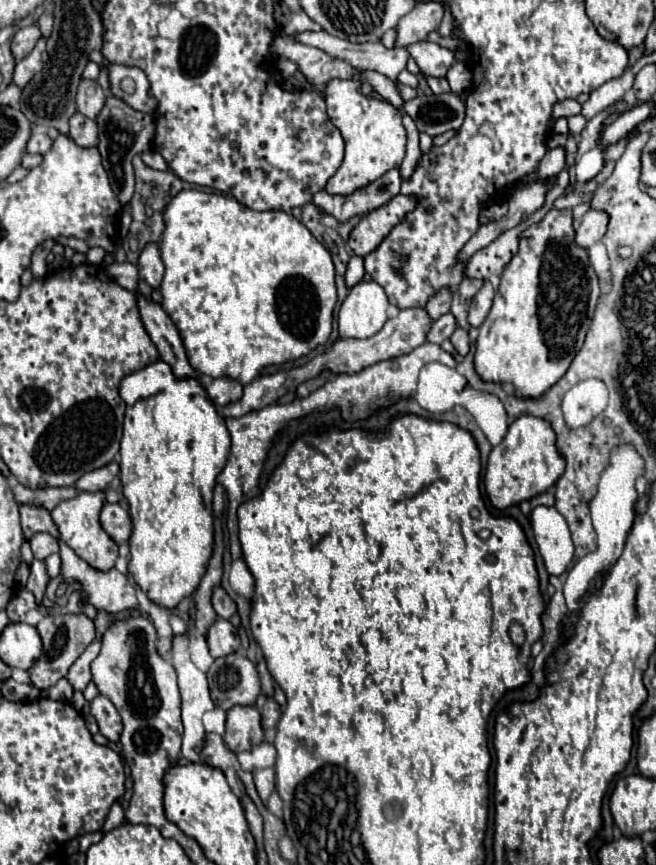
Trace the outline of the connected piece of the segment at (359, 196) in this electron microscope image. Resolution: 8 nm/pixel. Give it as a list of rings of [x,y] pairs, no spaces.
[[[388,170],[382,178],[374,180],[370,186],[356,190],[350,196],[330,196],[328,192],[320,190],[312,196],[312,204],[322,212],[334,216],[338,222],[346,222],[352,216],[362,216],[378,206],[386,204],[394,194],[400,192],[400,170]]]

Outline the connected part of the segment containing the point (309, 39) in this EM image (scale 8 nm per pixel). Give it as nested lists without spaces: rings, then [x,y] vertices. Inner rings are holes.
[[[298,32],[294,34],[294,40],[306,46],[314,46],[318,50],[324,50],[332,58],[346,60],[354,68],[366,68],[376,70],[390,80],[396,80],[396,76],[406,68],[408,54],[404,48],[388,50],[380,42],[364,42],[364,44],[352,44],[340,38],[334,38],[326,32]]]

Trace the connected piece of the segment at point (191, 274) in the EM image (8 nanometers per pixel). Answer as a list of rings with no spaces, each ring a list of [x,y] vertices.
[[[182,190],[178,196],[174,196],[170,200],[170,204],[164,212],[164,222],[166,222],[166,228],[164,228],[164,234],[160,240],[160,252],[162,252],[164,266],[166,266],[164,280],[160,286],[162,308],[166,310],[166,314],[174,322],[174,326],[178,328],[182,344],[186,348],[186,356],[190,360],[190,366],[196,372],[206,374],[210,378],[228,376],[228,378],[234,378],[242,384],[250,384],[254,378],[260,376],[260,372],[266,366],[276,366],[276,364],[298,360],[298,358],[310,354],[312,350],[316,350],[318,346],[326,344],[326,340],[330,338],[330,332],[332,332],[332,312],[336,306],[334,264],[332,264],[328,250],[306,230],[306,226],[300,220],[296,220],[292,214],[286,214],[282,210],[254,212],[248,206],[240,204],[232,196],[208,194],[208,192],[198,192],[198,190]]]

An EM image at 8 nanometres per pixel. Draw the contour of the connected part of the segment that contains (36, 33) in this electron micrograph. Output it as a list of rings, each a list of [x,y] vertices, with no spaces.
[[[36,24],[20,28],[14,38],[12,38],[12,54],[14,58],[24,58],[26,54],[30,54],[30,50],[36,46],[36,42],[42,38],[42,32]]]

